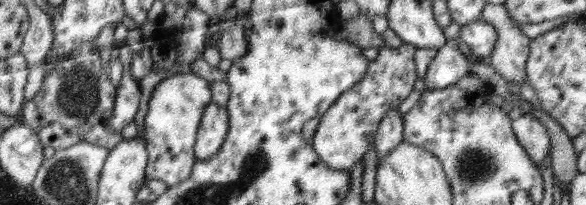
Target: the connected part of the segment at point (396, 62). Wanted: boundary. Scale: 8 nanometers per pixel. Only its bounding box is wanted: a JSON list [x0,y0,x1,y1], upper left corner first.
[311,42,418,171]

